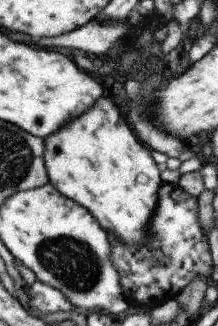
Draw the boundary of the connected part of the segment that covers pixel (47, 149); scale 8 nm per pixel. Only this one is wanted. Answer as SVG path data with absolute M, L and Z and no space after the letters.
M100 96L91 107L42 140L42 158L49 183L54 184L62 196L83 206L104 230L120 236L119 241L126 240L128 243L128 240L134 240L134 243L141 243L138 240L147 235L147 222L156 206L156 191L162 184L159 173L161 167L154 163L150 150L138 140L118 107L108 97Z

